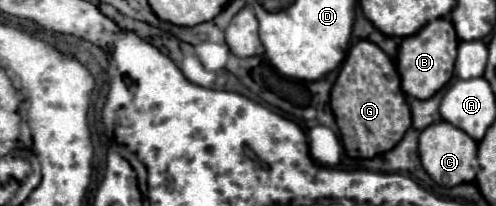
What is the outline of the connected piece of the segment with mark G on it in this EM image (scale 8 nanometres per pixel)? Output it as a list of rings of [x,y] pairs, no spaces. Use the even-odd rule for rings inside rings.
[[[364,39],[352,45],[332,87],[330,105],[338,121],[344,149],[350,157],[372,159],[390,151],[412,125],[410,107],[402,93],[400,75],[392,59],[376,43]]]

